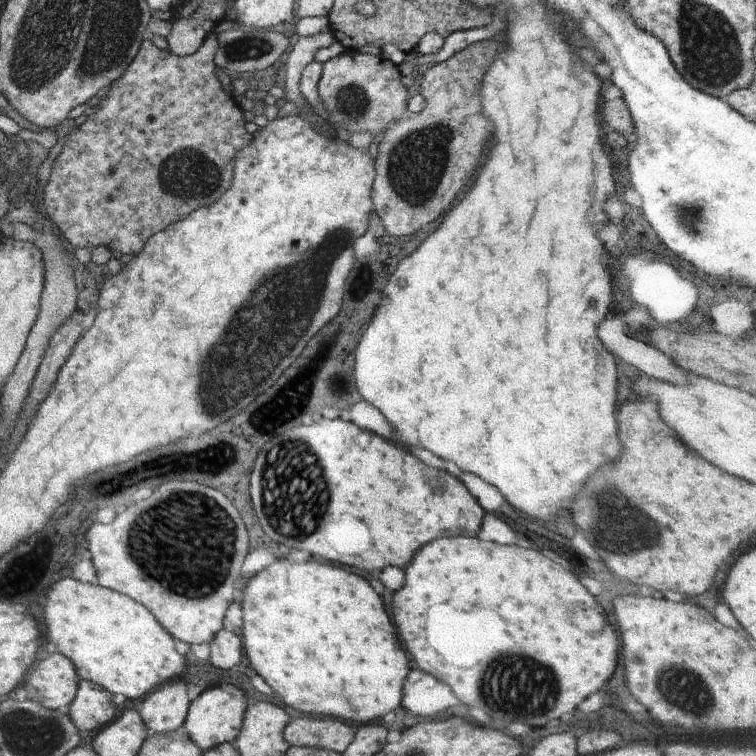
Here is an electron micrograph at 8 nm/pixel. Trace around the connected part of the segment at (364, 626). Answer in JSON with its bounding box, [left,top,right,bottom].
[240,560,410,725]

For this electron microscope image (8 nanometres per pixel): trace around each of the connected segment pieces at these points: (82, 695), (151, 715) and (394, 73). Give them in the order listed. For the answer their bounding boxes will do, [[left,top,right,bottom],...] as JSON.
[[69,680,117,731],[138,680,191,735],[317,50,412,138]]

